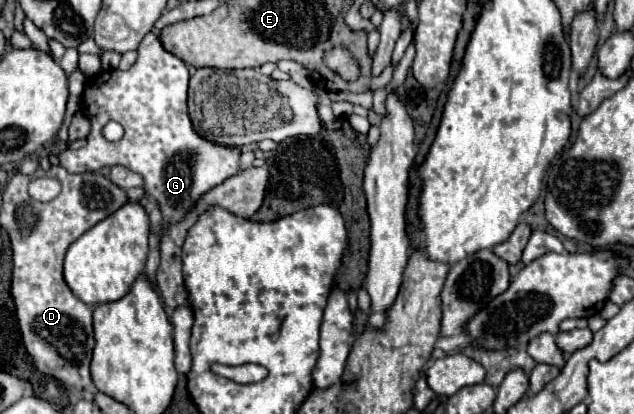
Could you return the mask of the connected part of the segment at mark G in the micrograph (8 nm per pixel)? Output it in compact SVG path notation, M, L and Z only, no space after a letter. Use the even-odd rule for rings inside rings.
M156 32L144 36L136 52L138 58L130 70L100 72L92 82L86 82L86 116L92 122L88 144L78 150L68 148L60 154L60 164L72 174L96 172L116 164L142 174L144 190L160 204L166 220L164 226L170 226L194 208L208 188L214 188L238 172L240 150L212 144L194 132L186 108L188 66L164 50ZM110 120L124 128L124 136L118 142L108 142L102 136L102 128Z

